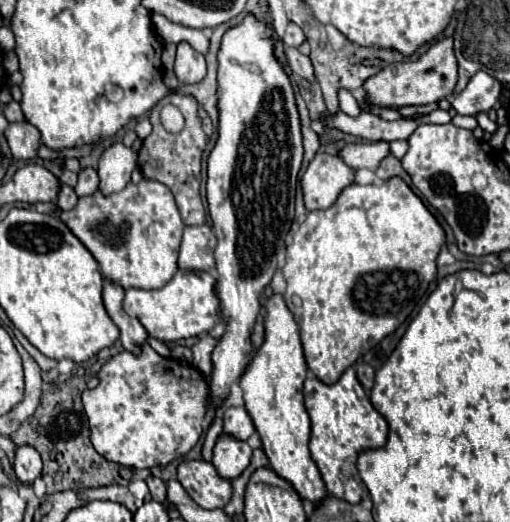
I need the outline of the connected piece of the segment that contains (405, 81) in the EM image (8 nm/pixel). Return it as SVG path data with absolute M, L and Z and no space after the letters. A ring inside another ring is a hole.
M444 37L434 45L430 45L430 49L422 53L416 61L386 65L386 69L382 69L374 77L370 77L370 81L366 81L364 91L368 101L380 107L402 107L402 105L438 103L446 95L450 95L458 79L458 63L454 57L452 43L454 43L452 37Z

